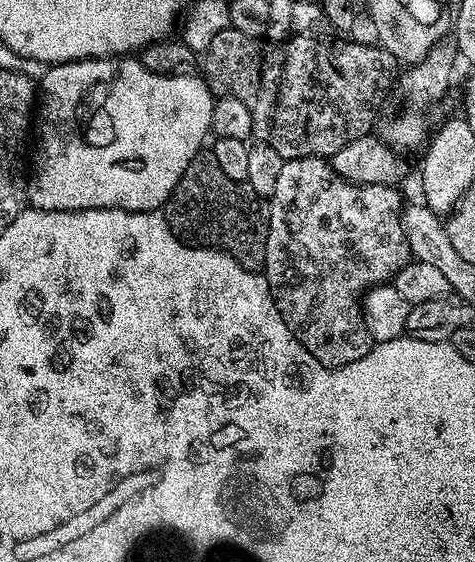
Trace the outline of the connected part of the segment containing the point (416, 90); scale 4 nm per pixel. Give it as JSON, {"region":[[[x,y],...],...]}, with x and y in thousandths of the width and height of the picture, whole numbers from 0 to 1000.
{"region":[[[914,82],[886,112],[857,117],[836,135],[834,160],[815,167],[800,192],[792,214],[794,246],[840,270],[853,272],[851,269],[863,269],[880,260],[886,263],[899,253],[897,217],[905,212],[905,196],[912,194],[914,183],[937,173],[939,160],[947,155],[947,132],[956,126],[960,91],[954,82],[931,82]]]}

